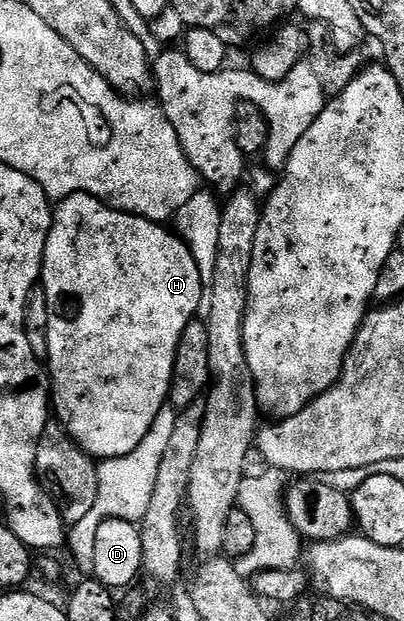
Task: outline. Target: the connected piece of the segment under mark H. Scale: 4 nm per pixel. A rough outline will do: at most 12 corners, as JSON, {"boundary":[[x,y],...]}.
{"boundary":[[90,194],[47,236],[51,406],[127,456],[203,296],[159,222]]}

